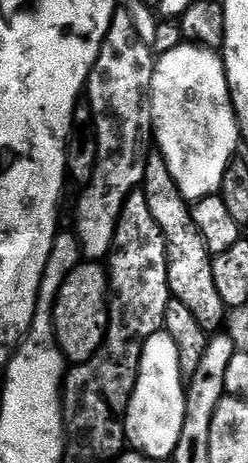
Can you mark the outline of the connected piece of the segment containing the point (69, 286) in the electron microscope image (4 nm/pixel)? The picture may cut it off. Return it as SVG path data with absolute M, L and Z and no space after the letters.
M87 260L64 279L54 304L54 334L67 362L92 359L104 343L110 322L110 274L105 264Z

